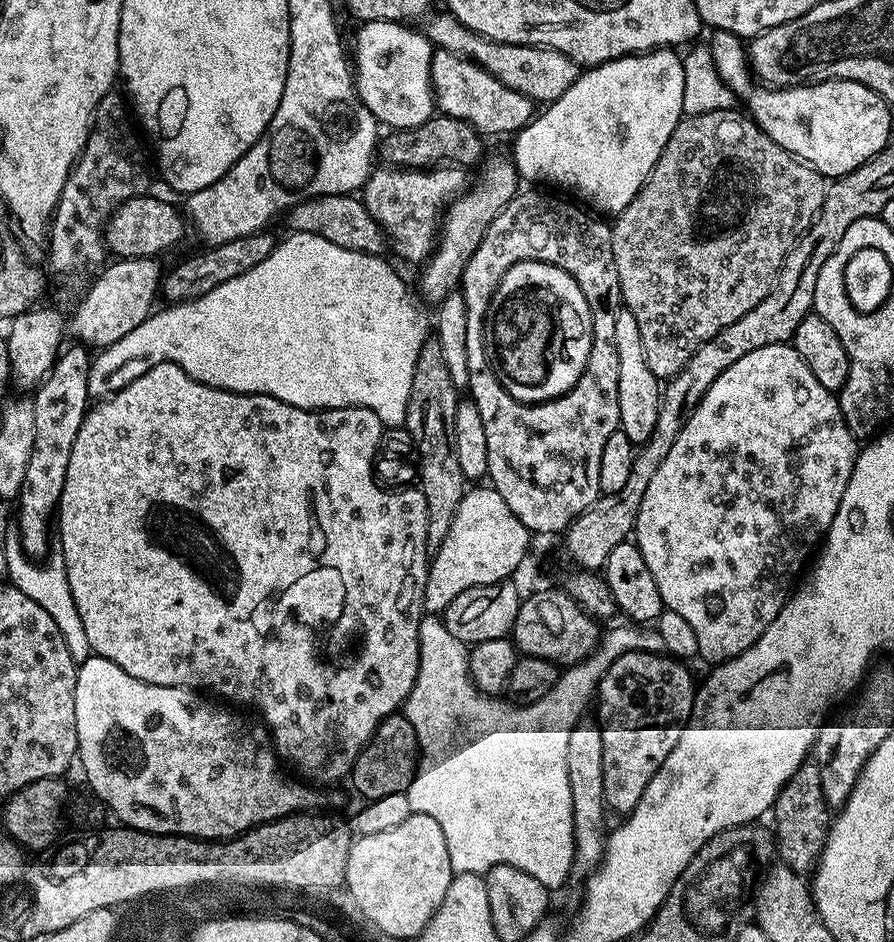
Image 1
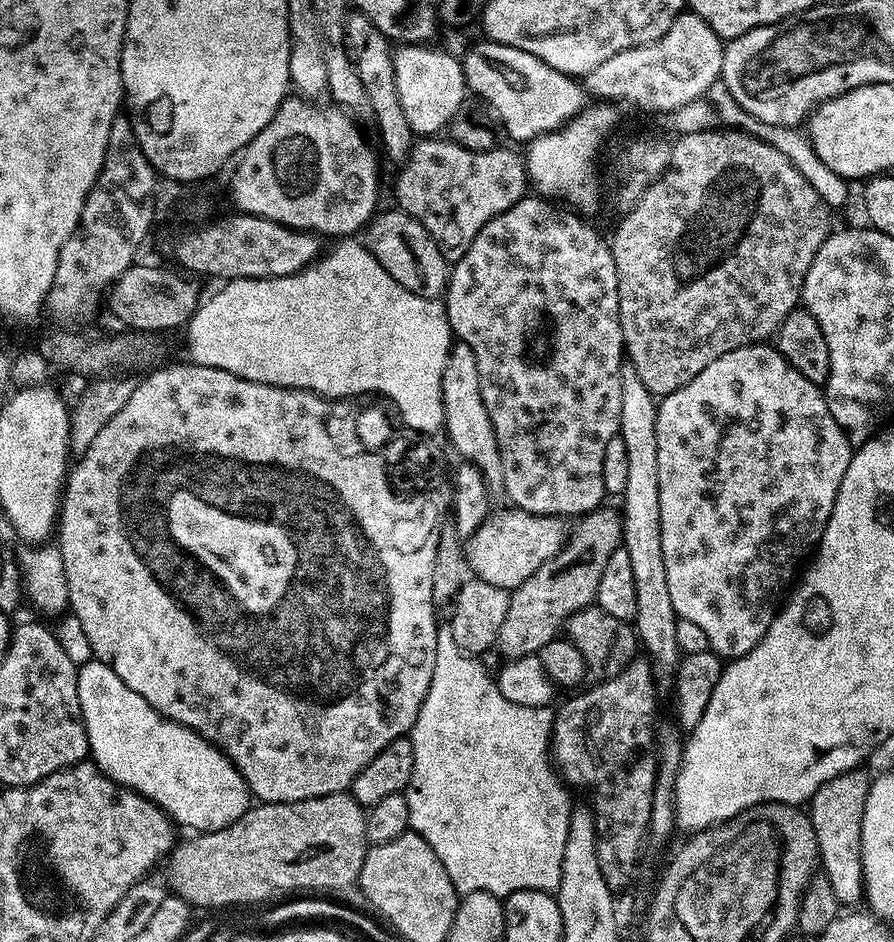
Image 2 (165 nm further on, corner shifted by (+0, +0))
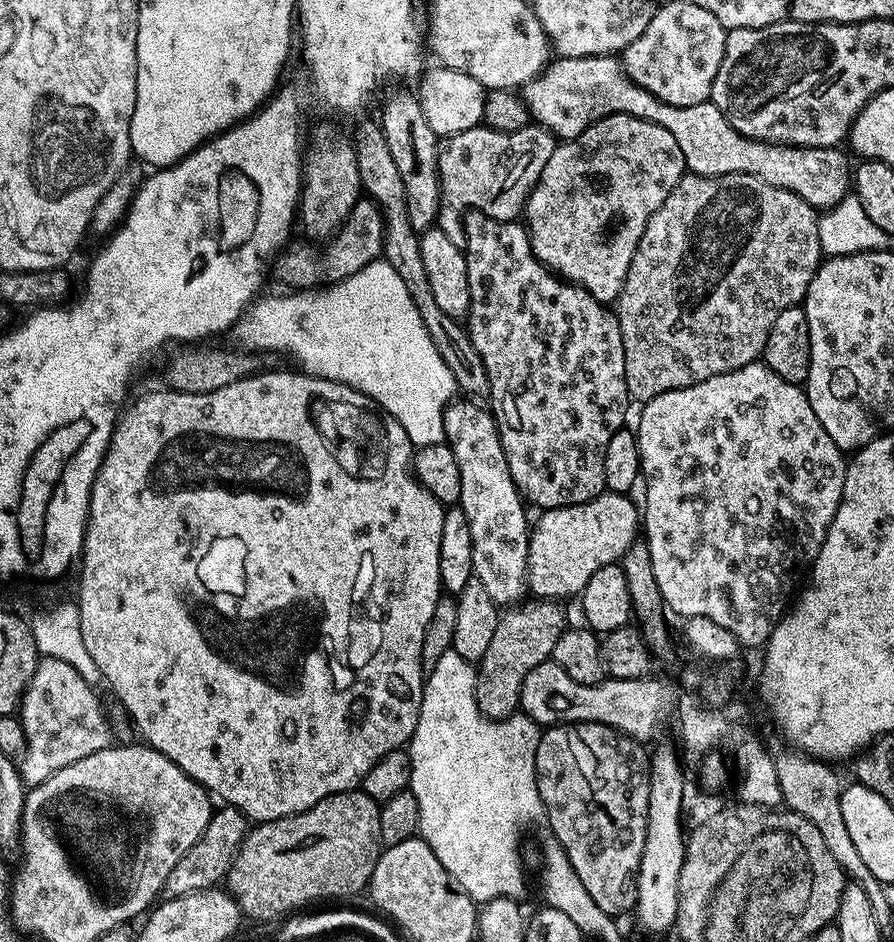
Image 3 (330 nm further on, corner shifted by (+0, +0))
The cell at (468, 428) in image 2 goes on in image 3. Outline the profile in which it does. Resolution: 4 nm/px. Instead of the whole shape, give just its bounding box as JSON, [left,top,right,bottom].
[444,398,530,606]

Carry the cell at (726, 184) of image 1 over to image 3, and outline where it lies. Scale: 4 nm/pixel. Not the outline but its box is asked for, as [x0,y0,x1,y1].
[614,172,822,402]

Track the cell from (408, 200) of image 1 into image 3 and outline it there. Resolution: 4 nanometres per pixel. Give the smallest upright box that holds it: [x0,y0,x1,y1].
[438,126,558,248]

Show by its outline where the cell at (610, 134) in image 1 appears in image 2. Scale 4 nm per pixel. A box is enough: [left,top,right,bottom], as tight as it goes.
[523,102,616,214]

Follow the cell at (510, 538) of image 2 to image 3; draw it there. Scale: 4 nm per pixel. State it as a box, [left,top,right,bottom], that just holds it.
[528,490,642,602]

